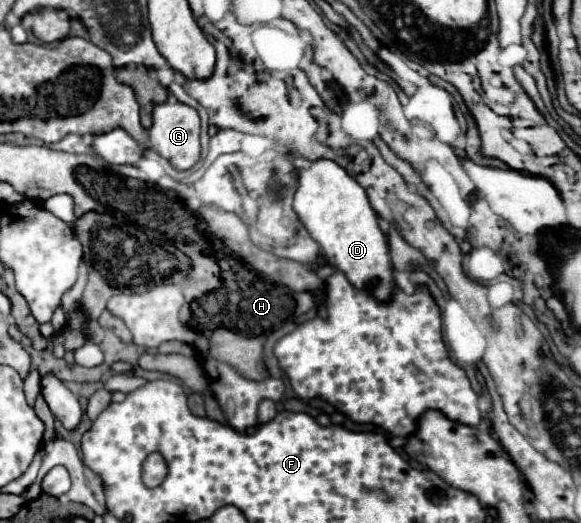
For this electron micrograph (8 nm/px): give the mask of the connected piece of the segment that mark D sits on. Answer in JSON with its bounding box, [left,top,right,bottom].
[293,159,393,301]

